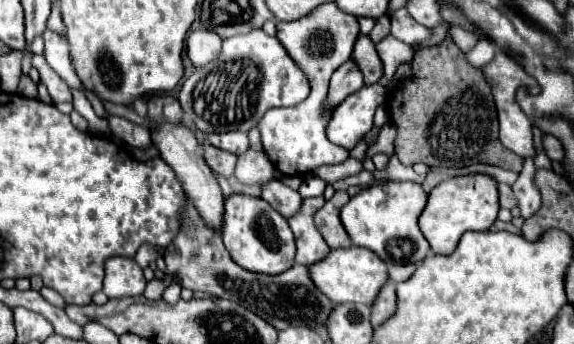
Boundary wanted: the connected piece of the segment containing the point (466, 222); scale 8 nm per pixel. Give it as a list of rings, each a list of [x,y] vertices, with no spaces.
[[[484,174],[458,176],[444,180],[430,192],[428,204],[420,214],[418,224],[434,254],[450,254],[464,232],[488,230],[498,216],[498,208],[500,204],[498,204],[498,190],[494,178]]]

